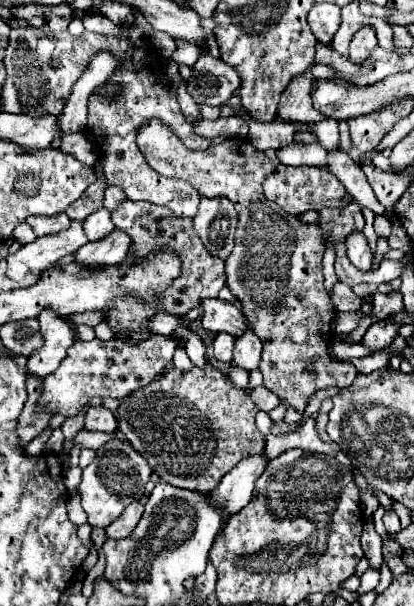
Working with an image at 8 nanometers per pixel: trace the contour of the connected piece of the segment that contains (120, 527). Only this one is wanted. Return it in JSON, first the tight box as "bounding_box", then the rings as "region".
{"bounding_box":[106,502,144,540],"region":[[[134,502],[134,504],[126,506],[126,510],[106,528],[106,536],[108,536],[108,538],[116,538],[116,540],[130,536],[130,532],[132,532],[132,530],[136,528],[136,524],[138,524],[142,512],[144,512],[144,506],[142,506],[140,502]]]}

